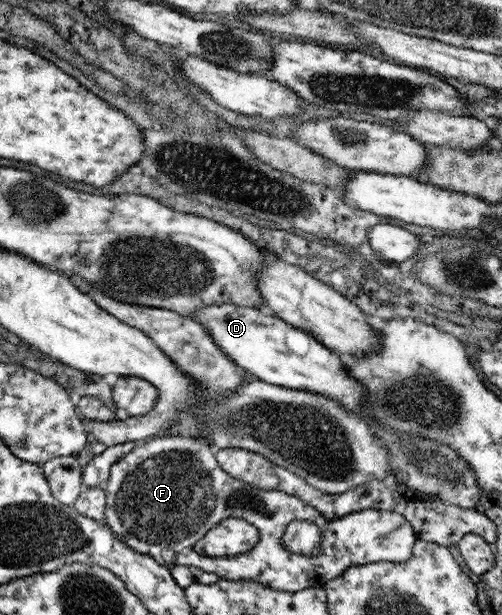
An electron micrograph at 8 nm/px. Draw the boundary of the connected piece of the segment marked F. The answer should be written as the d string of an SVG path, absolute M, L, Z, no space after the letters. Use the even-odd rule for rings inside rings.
M161 435L161 437L155 437L149 441L135 443L135 445L123 457L119 458L118 461L114 463L114 466L111 467L108 480L107 487L105 487L104 490L106 493L105 517L102 520L110 531L114 532L115 535L122 540L126 547L134 549L137 553L151 557L151 559L154 559L157 563L163 565L163 567L168 568L174 565L198 567L203 571L214 573L220 578L226 580L255 580L261 585L266 585L267 587L275 588L279 591L294 592L305 588L321 588L323 583L329 581L330 579L339 577L339 575L341 575L349 566L358 566L365 565L366 563L377 562L401 563L411 555L413 545L415 545L415 541L417 541L415 533L413 530L411 530L410 523L394 511L365 509L363 511L352 512L351 514L343 515L335 519L327 519L326 517L323 517L323 515L321 515L317 509L306 505L302 500L296 499L294 496L283 493L283 491L279 491L277 489L263 491L261 488L247 486L247 484L227 476L227 473L223 472L218 467L218 463L216 462L214 456L214 450L207 443L205 443L205 441L199 441L199 439L195 438L178 435ZM225 518L244 519L247 523L250 523L253 527L256 527L257 532L259 532L259 541L257 541L257 544L245 553L237 553L237 555L232 556L223 555L223 557L205 557L195 553L195 551L193 551L193 545L199 539L201 539L205 533L207 533L210 527L213 527L215 524L219 523ZM295 520L312 521L317 527L319 527L320 550L318 553L314 553L314 555L301 555L300 553L291 553L283 548L283 544L281 544L281 541L283 541L283 531L287 529L286 525L289 522Z

